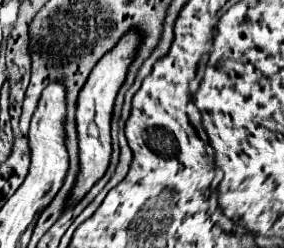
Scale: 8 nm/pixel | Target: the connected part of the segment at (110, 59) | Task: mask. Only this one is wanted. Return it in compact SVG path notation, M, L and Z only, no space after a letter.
M129 35L127 39L123 39L123 43L117 43L117 47L113 51L109 51L97 63L97 67L91 71L87 83L79 91L77 113L75 113L77 137L79 137L79 173L77 173L77 179L75 179L75 185L71 189L65 209L77 205L91 191L91 187L105 175L105 171L109 167L109 159L111 159L111 127L109 127L109 123L111 123L113 101L115 101L115 95L117 95L121 83L125 81L127 67L135 55L137 43L139 43L139 39L135 39L135 35Z

